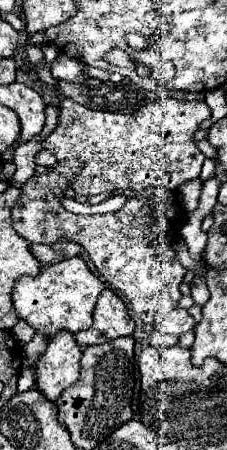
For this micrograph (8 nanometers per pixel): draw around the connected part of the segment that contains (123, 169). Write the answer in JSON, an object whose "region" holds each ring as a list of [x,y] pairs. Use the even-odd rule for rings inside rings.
{"region":[[[63,98],[59,104],[59,122],[57,128],[47,136],[43,142],[43,148],[53,152],[57,160],[69,160],[77,158],[83,160],[83,168],[79,170],[79,176],[75,176],[71,188],[75,194],[83,196],[95,196],[101,192],[111,194],[113,190],[135,190],[141,192],[151,186],[163,186],[169,190],[177,190],[183,182],[193,180],[193,176],[199,176],[205,156],[199,152],[199,148],[193,142],[193,134],[197,126],[211,118],[211,110],[203,100],[175,100],[175,98],[157,98],[151,102],[145,102],[139,108],[131,108],[131,112],[103,112],[103,110],[91,110],[87,106],[81,106],[69,98]]]}

